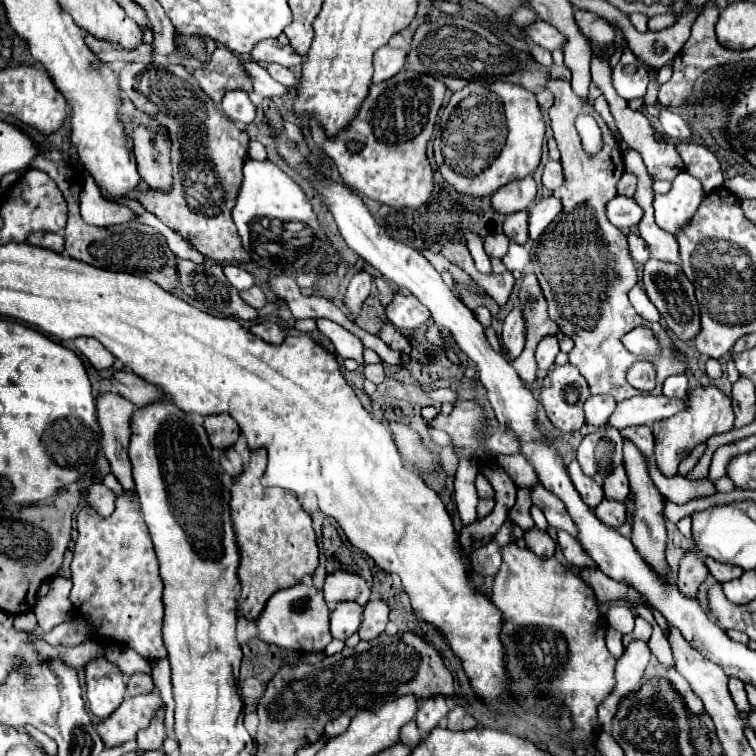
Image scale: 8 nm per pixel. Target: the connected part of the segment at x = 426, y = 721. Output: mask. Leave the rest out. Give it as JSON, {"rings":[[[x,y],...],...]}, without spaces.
{"rings":[[[430,696],[428,700],[422,702],[416,714],[416,724],[424,734],[430,734],[446,714],[448,714],[448,706],[444,696]]]}

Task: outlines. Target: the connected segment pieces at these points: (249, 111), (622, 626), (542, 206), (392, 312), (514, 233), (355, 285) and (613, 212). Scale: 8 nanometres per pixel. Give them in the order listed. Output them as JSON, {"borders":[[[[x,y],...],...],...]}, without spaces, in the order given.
{"borders":[[[[232,90],[222,98],[222,112],[236,122],[250,124],[256,116],[256,106],[250,102],[244,90]]],[[[612,606],[606,614],[606,622],[622,634],[630,634],[634,628],[634,612],[628,606]]],[[[550,196],[540,200],[530,210],[530,238],[536,240],[560,212],[562,212],[562,202],[558,198]]],[[[396,294],[386,308],[386,316],[396,328],[416,330],[418,326],[428,322],[430,312],[412,294]]],[[[514,212],[508,214],[504,220],[504,234],[516,242],[516,244],[526,244],[528,240],[528,212]]],[[[366,270],[356,272],[350,286],[348,286],[346,298],[344,298],[350,312],[358,312],[362,308],[362,302],[368,298],[370,288],[372,288],[372,276]]],[[[616,196],[614,200],[608,202],[606,208],[608,208],[608,220],[622,230],[636,226],[642,218],[642,208],[636,204],[634,198]]]]}

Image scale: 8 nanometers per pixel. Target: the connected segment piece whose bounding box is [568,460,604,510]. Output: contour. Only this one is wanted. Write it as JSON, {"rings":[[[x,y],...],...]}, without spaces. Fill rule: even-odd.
{"rings":[[[572,460],[572,462],[568,464],[568,476],[570,476],[574,488],[578,490],[580,498],[584,500],[584,504],[586,504],[590,510],[594,510],[594,508],[602,502],[602,498],[604,498],[602,486],[600,486],[594,478],[586,476],[586,474],[580,470],[580,466],[578,466],[576,460]]]}

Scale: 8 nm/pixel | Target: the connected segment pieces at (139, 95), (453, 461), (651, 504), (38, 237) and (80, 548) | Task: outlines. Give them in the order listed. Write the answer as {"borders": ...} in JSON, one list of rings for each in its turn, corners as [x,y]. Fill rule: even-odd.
{"borders":[[[[136,60],[120,70],[120,86],[134,106],[154,116],[168,128],[172,142],[172,188],[170,192],[140,188],[130,192],[132,200],[138,200],[148,212],[158,216],[166,226],[178,230],[200,254],[218,264],[224,262],[250,262],[250,256],[242,248],[236,224],[232,220],[232,208],[242,186],[242,166],[248,160],[248,132],[240,130],[234,122],[224,118],[216,104],[206,96],[192,72],[180,64],[158,64]]],[[[444,446],[444,448],[440,450],[440,458],[442,458],[444,472],[446,472],[448,476],[454,476],[456,470],[458,470],[458,456],[454,454],[452,446]]],[[[624,440],[624,468],[628,470],[628,478],[630,478],[630,486],[632,486],[632,498],[634,498],[634,524],[632,524],[632,542],[638,548],[638,552],[642,554],[642,558],[646,558],[646,562],[650,562],[654,566],[654,570],[658,570],[658,574],[666,574],[668,576],[668,564],[666,564],[666,524],[664,524],[664,496],[658,492],[658,488],[654,486],[654,482],[648,476],[646,470],[646,460],[644,456],[636,450],[636,446],[628,440]]],[[[32,232],[32,234],[28,234],[26,242],[34,244],[34,246],[50,248],[54,252],[64,252],[64,238],[56,232]]],[[[122,494],[116,500],[116,510],[108,518],[100,516],[90,506],[84,506],[78,512],[76,524],[78,540],[72,560],[74,588],[70,592],[76,612],[92,624],[92,634],[100,638],[124,640],[148,660],[166,656],[162,642],[162,578],[138,502],[130,502],[130,498]]]]}

